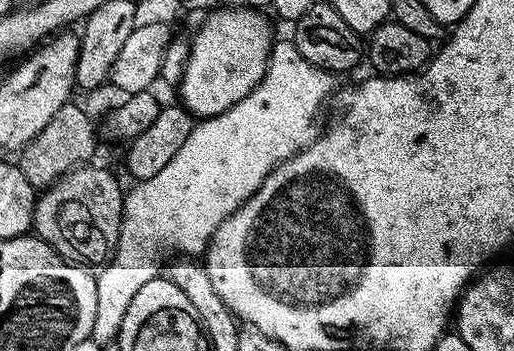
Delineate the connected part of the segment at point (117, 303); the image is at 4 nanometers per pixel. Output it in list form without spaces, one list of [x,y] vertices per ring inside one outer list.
[[[291,41],[274,42],[273,52],[269,54],[269,68],[263,77],[263,81],[259,81],[259,85],[255,89],[251,89],[251,93],[247,93],[247,97],[243,97],[243,101],[239,101],[239,105],[235,105],[231,109],[227,109],[227,113],[216,115],[210,119],[200,120],[194,126],[191,137],[187,137],[187,141],[179,148],[179,153],[175,153],[175,157],[171,157],[171,161],[167,161],[166,167],[160,173],[155,173],[155,177],[140,180],[136,184],[137,188],[133,192],[126,194],[123,199],[121,209],[121,236],[117,242],[117,248],[113,254],[113,258],[104,267],[109,270],[109,279],[96,279],[97,281],[97,300],[101,303],[101,319],[121,319],[123,313],[127,313],[127,305],[129,299],[135,297],[135,293],[139,289],[143,289],[143,285],[147,285],[147,281],[158,278],[157,262],[160,261],[161,255],[165,255],[169,251],[169,247],[178,247],[180,254],[185,257],[201,257],[205,254],[205,248],[208,247],[211,237],[215,233],[217,226],[227,217],[231,217],[231,213],[238,211],[241,206],[249,200],[259,189],[259,185],[263,185],[263,181],[272,172],[273,168],[278,167],[283,160],[290,159],[292,155],[308,147],[319,134],[319,126],[317,127],[317,114],[321,111],[321,106],[325,103],[325,98],[334,90],[334,76],[328,71],[319,69],[315,65],[311,65],[301,54],[296,45]]]

